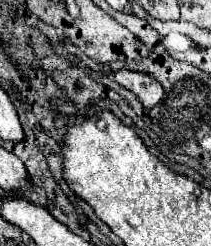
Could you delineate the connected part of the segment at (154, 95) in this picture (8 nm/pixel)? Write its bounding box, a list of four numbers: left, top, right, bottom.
[114,69,164,109]

